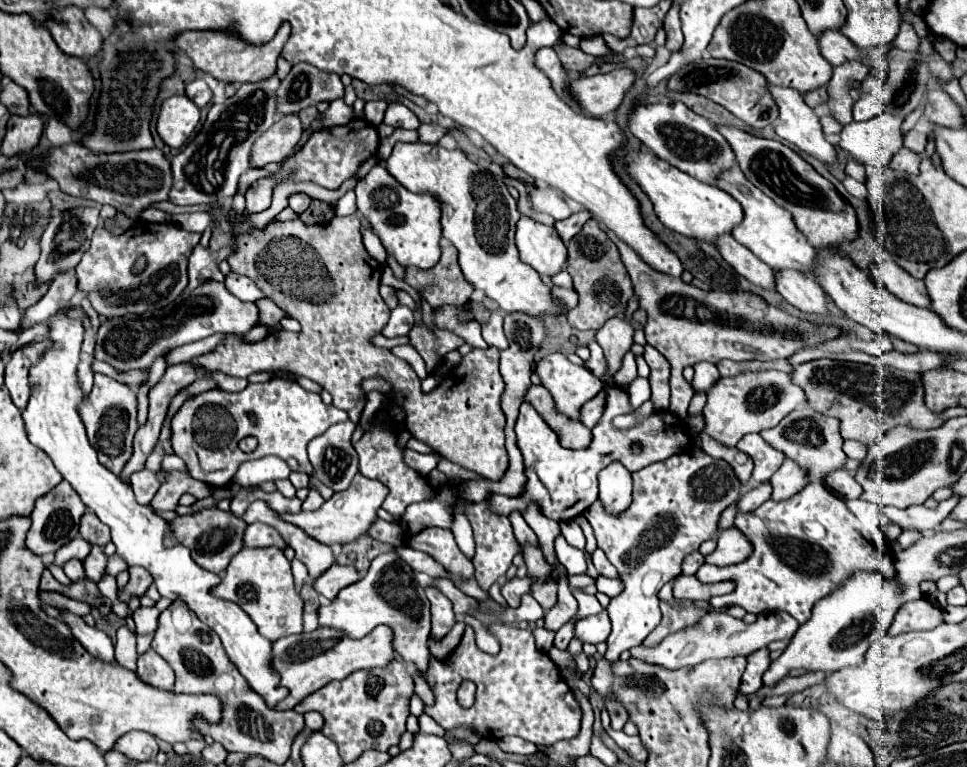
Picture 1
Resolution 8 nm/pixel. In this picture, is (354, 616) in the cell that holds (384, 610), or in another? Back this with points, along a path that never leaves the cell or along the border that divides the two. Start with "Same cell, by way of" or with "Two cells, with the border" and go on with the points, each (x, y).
Same cell, by way of (369, 615)

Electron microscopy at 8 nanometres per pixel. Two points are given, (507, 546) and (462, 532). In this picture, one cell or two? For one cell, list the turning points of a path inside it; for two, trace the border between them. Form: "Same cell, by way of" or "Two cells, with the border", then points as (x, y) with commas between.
Two cells, with the border (462, 507), (466, 518), (471, 524), (476, 543), (476, 553), (472, 560)

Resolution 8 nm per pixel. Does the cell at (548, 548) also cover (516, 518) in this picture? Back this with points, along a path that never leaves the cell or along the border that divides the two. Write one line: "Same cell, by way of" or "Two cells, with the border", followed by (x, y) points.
Two cells, with the border (522, 512), (525, 521), (527, 521), (529, 527), (537, 535), (540, 546)

